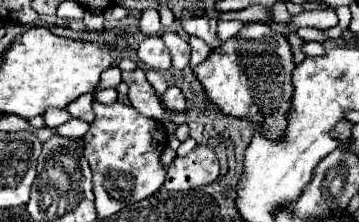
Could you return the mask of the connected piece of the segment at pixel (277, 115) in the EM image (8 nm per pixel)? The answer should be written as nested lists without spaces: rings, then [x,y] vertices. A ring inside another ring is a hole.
[[[251,22],[211,52],[203,64],[193,68],[193,74],[201,82],[207,100],[223,114],[251,120],[257,126],[265,122],[265,126],[277,134],[277,130],[285,126],[285,110],[289,110],[289,98],[293,96],[293,66],[293,52],[287,38],[275,34],[267,24]]]

